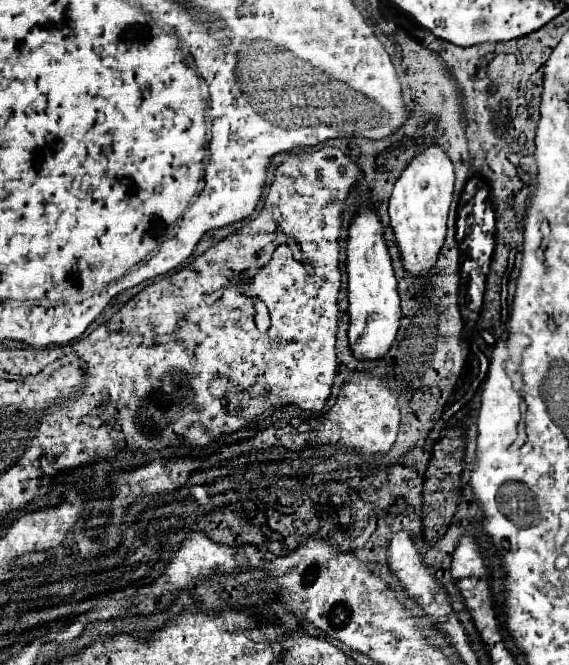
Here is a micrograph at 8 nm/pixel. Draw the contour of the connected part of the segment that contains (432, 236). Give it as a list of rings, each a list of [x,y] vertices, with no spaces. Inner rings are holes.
[[[426,144],[410,164],[402,170],[390,196],[390,224],[402,254],[404,268],[412,276],[424,274],[434,262],[444,244],[446,216],[454,192],[454,166],[448,154],[438,144]]]

